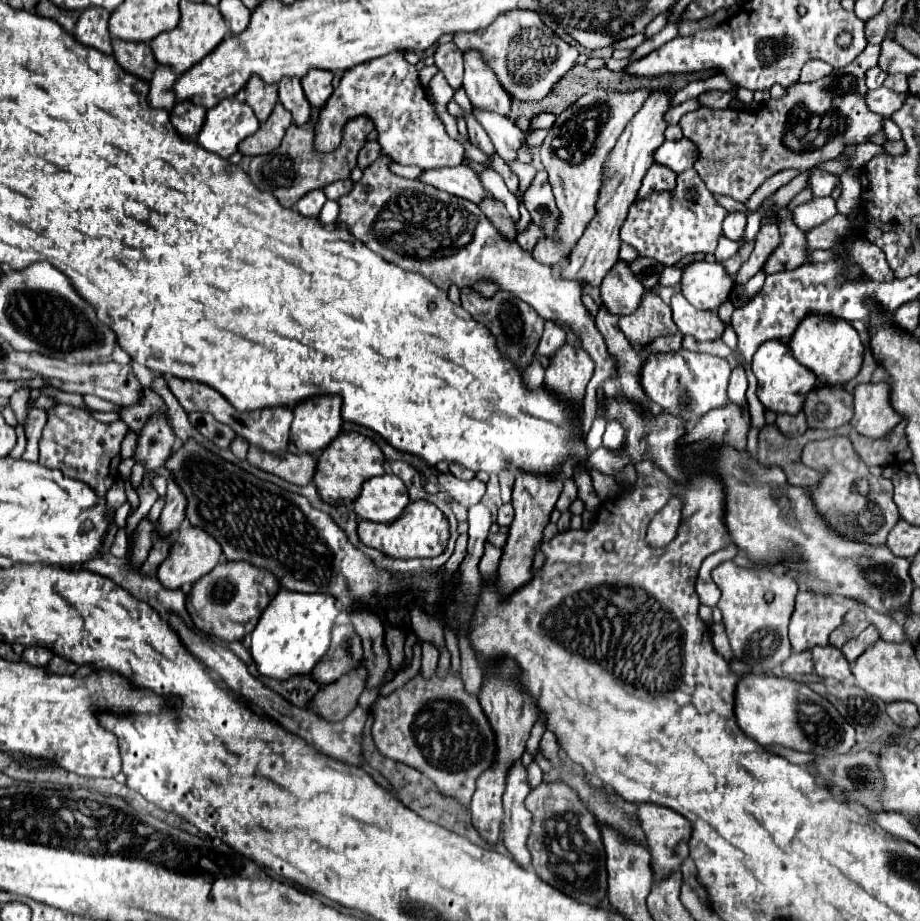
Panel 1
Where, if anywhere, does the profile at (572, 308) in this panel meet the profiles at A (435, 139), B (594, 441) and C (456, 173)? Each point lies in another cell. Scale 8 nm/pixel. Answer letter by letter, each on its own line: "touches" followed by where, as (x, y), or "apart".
A: touches (388, 156)
B: touches (591, 426)
C: touches (447, 192)

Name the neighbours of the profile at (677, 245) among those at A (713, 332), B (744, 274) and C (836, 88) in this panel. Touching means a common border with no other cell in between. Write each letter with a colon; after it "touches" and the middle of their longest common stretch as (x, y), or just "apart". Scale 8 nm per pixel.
A: apart
B: apart
C: touches (703, 181)

